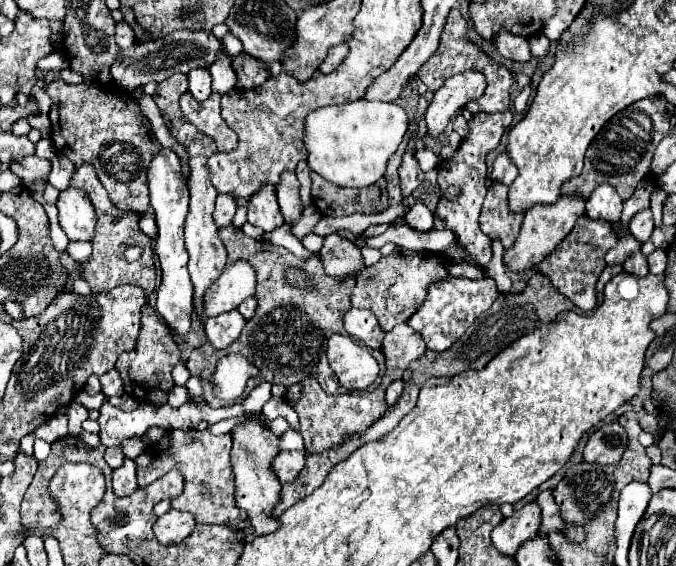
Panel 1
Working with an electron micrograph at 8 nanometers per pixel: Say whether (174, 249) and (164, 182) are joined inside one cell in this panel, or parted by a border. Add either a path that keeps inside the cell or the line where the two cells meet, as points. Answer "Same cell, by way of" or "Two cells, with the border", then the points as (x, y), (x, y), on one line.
Same cell, by way of (168, 247)

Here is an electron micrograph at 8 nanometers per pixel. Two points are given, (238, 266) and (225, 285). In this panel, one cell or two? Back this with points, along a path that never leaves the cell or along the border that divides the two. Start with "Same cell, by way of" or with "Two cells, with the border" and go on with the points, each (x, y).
Same cell, by way of (231, 276)

